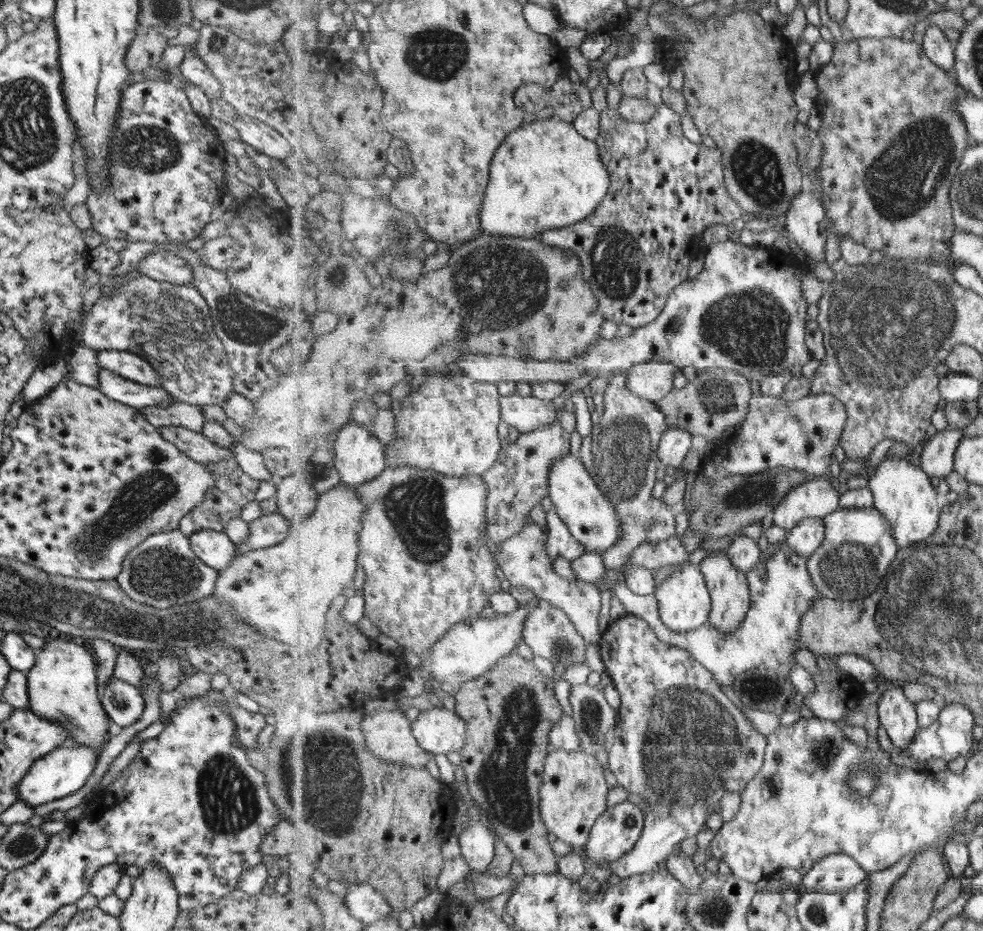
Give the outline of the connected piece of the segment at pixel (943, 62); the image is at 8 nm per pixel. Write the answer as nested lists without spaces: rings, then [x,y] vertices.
[[[929,25],[922,42],[928,57],[945,70],[951,70],[956,65],[955,45],[949,42],[945,31],[940,26]]]

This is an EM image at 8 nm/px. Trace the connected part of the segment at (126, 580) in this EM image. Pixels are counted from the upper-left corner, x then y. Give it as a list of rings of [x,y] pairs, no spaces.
[[[175,529],[168,534],[157,533],[146,536],[135,548],[132,548],[126,554],[120,573],[115,580],[120,590],[131,600],[139,604],[154,606],[155,608],[168,609],[169,607],[179,608],[183,604],[192,603],[208,594],[212,594],[217,573],[218,571],[203,564],[193,554],[187,537]]]

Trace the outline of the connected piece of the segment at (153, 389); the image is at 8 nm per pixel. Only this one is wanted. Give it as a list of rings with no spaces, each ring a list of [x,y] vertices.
[[[97,370],[97,386],[101,394],[137,410],[165,401],[169,395],[161,387],[130,382],[111,374],[109,370]]]

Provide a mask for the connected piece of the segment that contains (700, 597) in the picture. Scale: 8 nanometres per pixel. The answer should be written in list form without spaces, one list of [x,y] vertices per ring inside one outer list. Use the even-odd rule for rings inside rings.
[[[688,560],[671,571],[669,577],[658,586],[655,595],[663,623],[674,631],[689,632],[701,628],[710,620],[712,594],[701,569]]]

